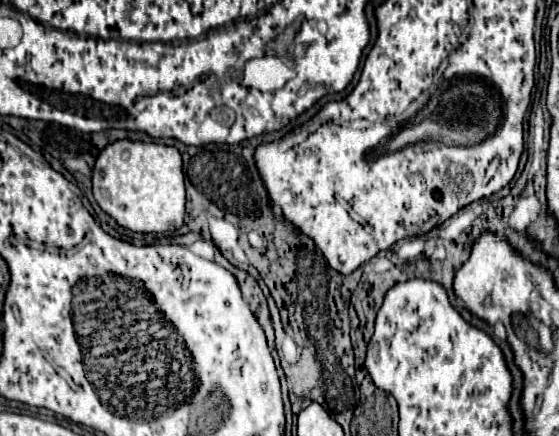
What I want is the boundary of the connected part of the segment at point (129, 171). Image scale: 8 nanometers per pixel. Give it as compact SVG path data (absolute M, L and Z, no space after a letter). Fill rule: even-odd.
M118 139L106 145L92 169L94 199L118 225L138 233L174 231L184 221L184 169L176 147Z

